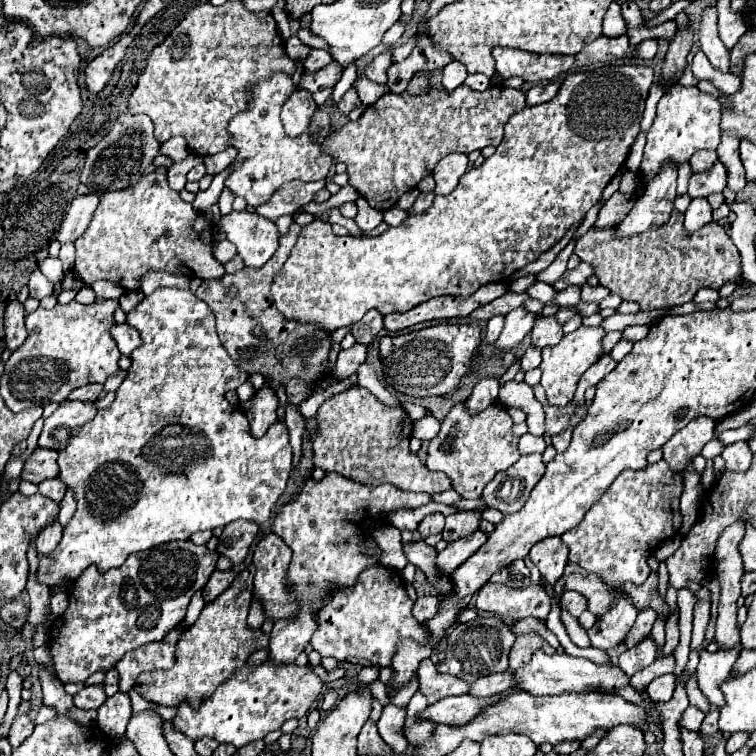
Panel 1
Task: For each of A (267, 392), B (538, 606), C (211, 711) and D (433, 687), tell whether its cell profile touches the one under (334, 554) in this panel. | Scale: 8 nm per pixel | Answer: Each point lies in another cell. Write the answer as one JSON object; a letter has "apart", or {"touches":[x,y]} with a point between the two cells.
{"A":"apart","B":"apart","C":{"touches":[280,662]},"D":"apart"}

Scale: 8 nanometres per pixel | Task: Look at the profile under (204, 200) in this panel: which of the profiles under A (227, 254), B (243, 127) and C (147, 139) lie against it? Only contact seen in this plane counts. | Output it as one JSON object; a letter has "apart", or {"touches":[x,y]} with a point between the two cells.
{"A":"apart","B":{"touches":[227,176]},"C":"apart"}

